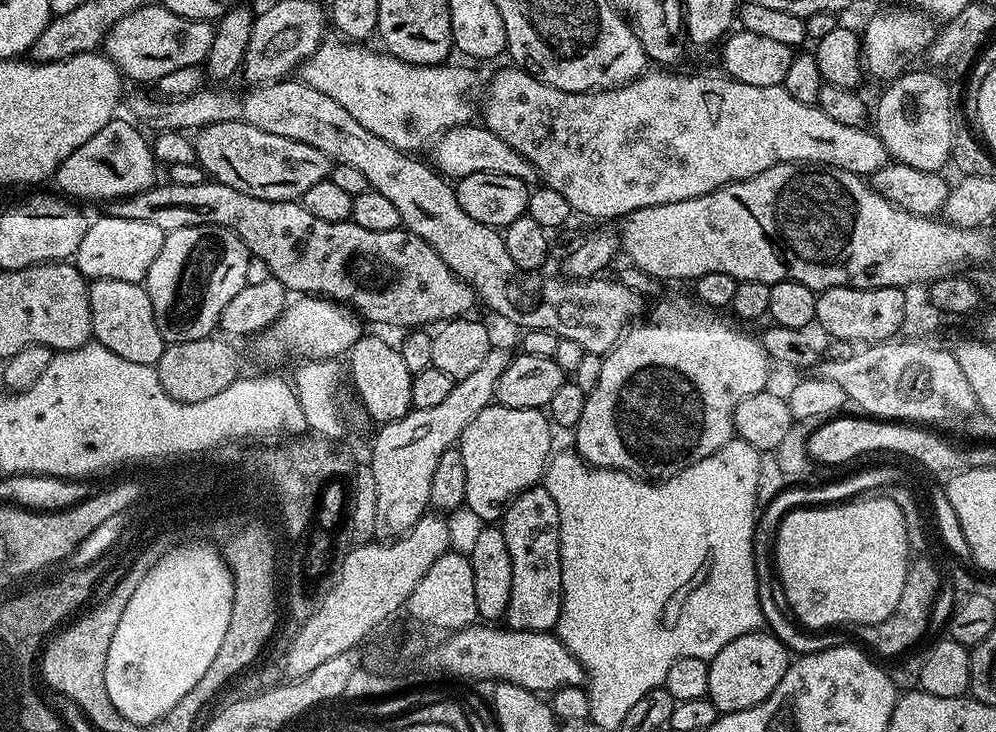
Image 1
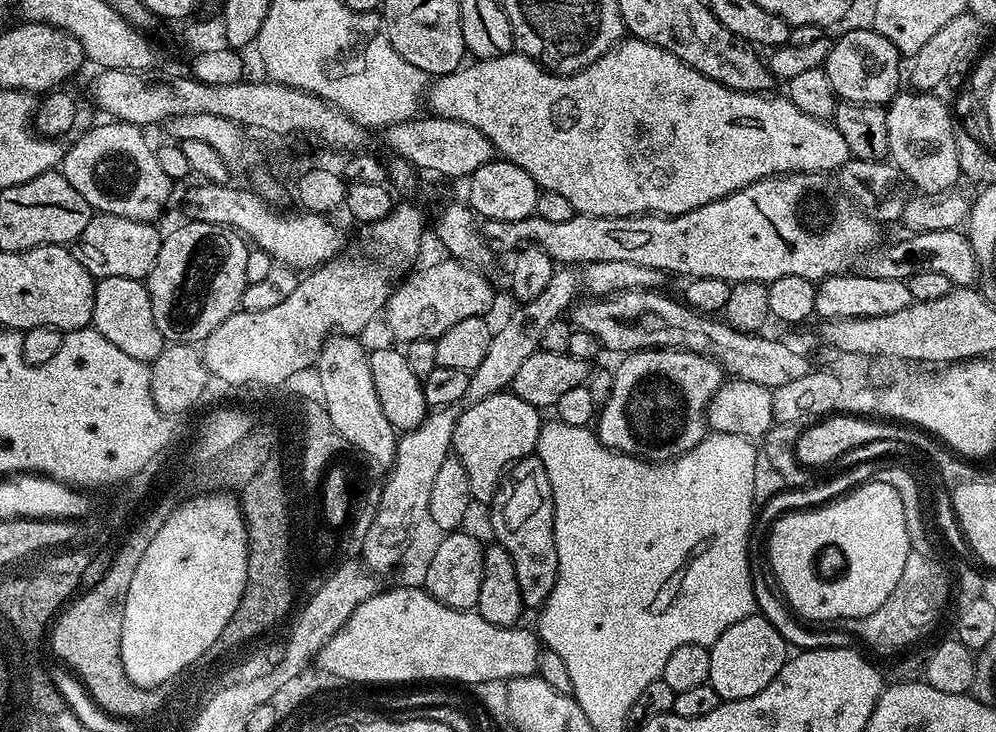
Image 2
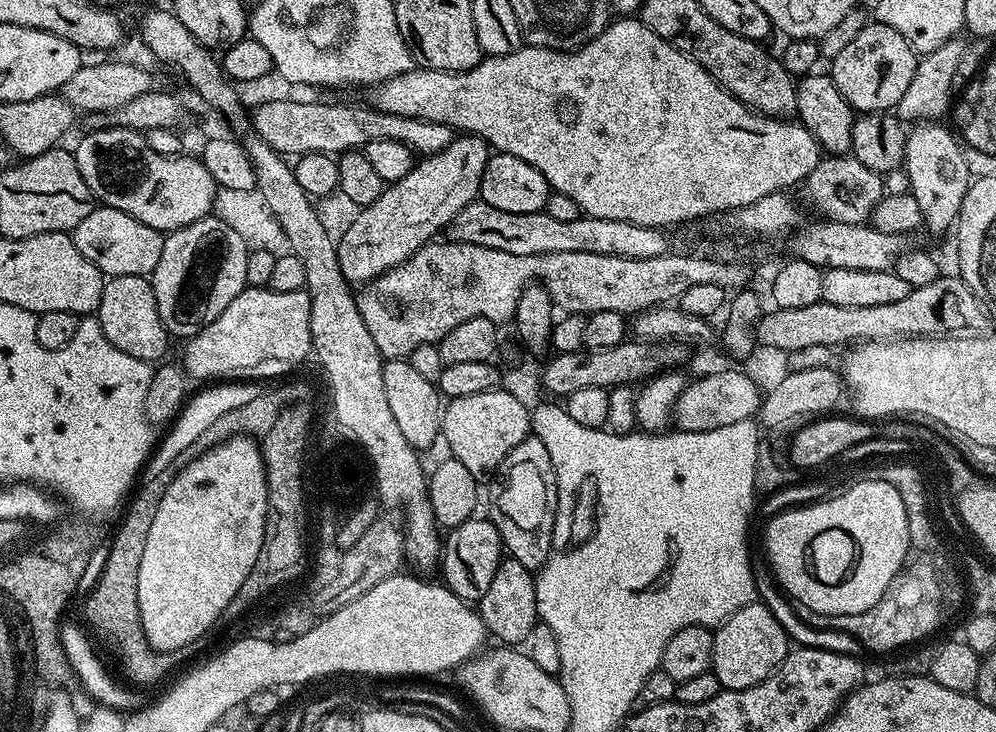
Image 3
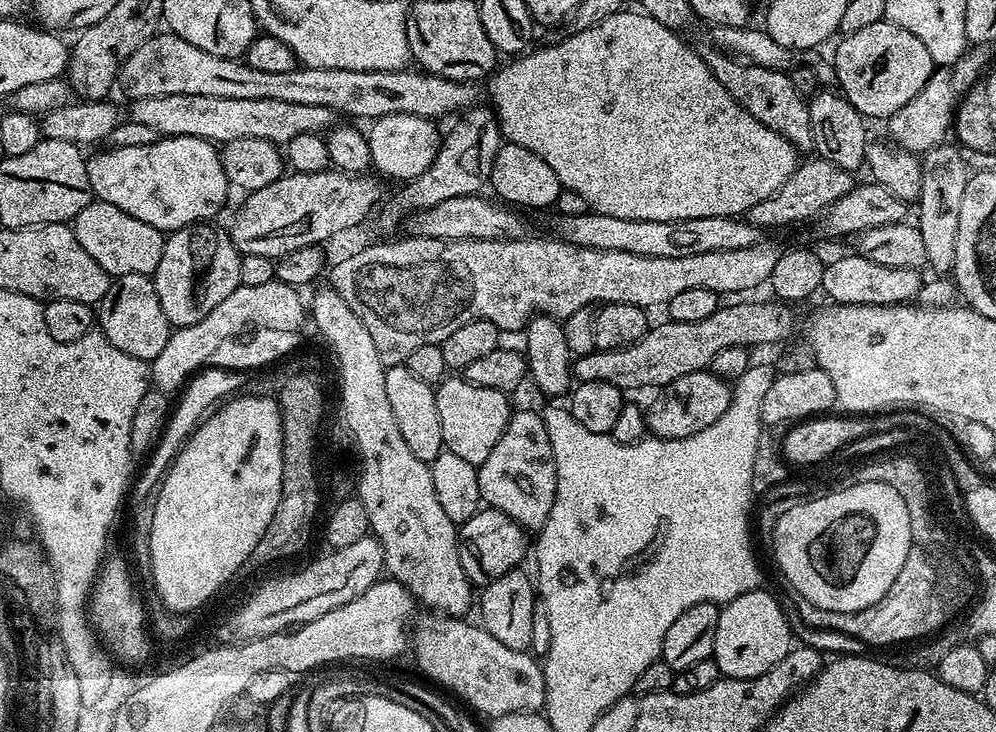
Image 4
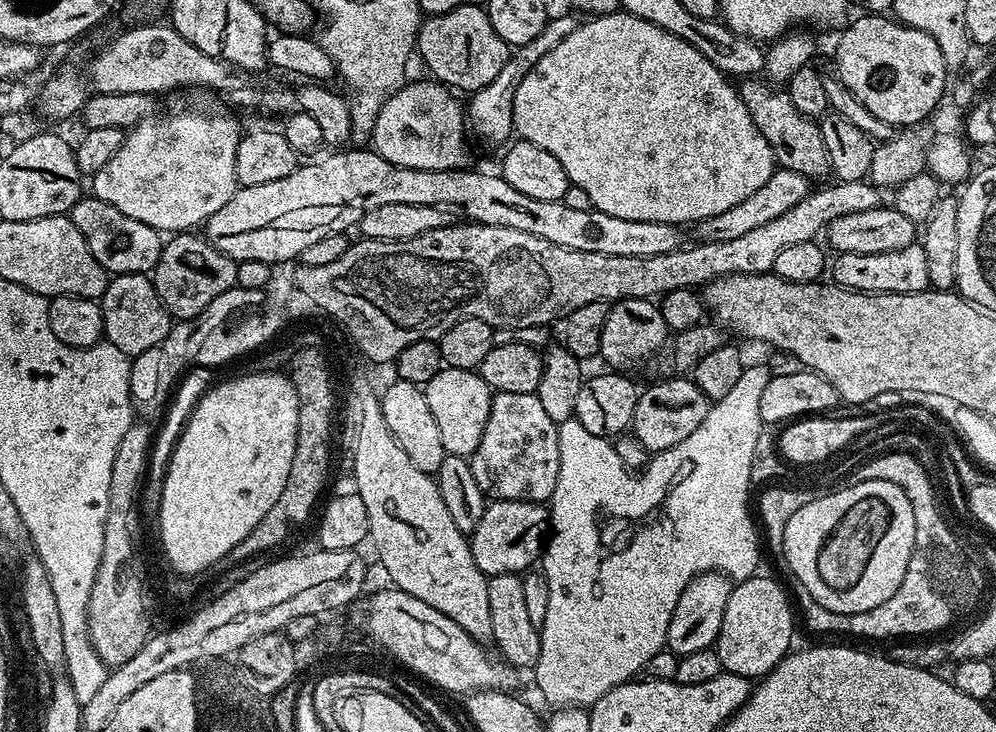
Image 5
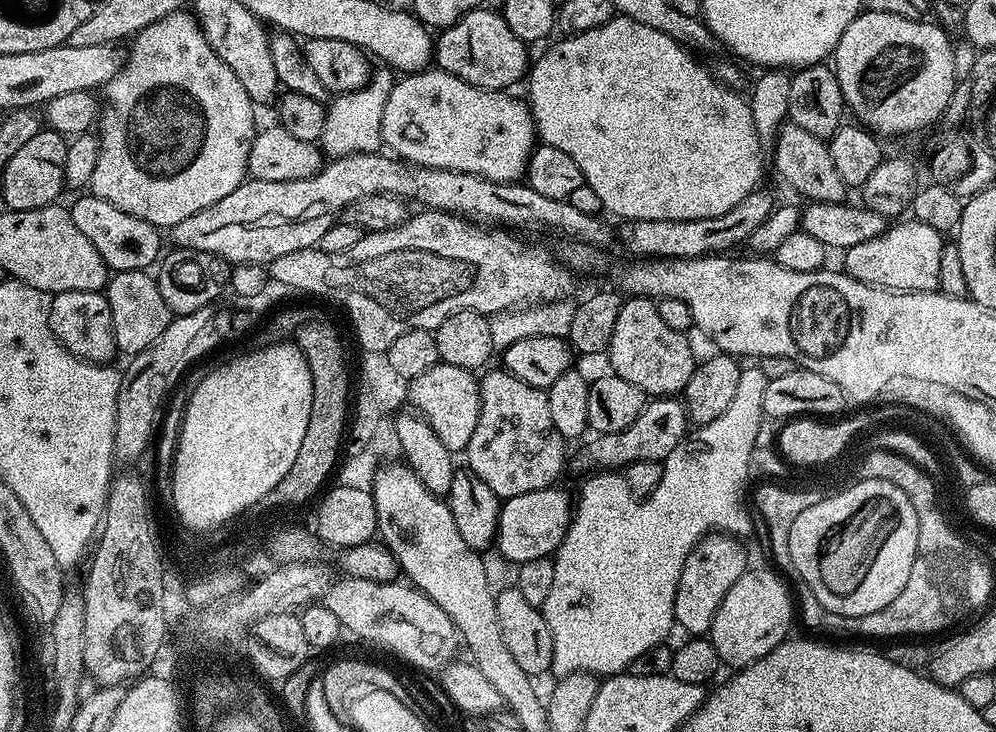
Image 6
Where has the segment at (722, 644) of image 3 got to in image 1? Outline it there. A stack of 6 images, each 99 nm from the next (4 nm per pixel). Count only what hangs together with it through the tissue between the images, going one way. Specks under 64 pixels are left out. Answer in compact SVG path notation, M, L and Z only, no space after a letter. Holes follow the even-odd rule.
M768 630L747 632L734 642L726 642L718 654L708 661L710 682L708 683L708 699L714 702L717 713L737 712L750 706L758 706L770 694L774 694L774 686L782 682L782 674L786 674L790 663L790 650Z

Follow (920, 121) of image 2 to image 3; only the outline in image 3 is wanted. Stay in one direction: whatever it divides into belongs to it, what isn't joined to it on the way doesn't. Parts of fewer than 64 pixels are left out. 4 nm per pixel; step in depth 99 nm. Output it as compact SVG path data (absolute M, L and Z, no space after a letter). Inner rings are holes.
M920 122L913 128L916 129L907 133L902 163L903 171L908 171L907 187L918 202L923 227L932 232L944 232L947 228L949 231L959 217L970 183L963 158L964 148L961 141L951 131L948 133L940 122Z

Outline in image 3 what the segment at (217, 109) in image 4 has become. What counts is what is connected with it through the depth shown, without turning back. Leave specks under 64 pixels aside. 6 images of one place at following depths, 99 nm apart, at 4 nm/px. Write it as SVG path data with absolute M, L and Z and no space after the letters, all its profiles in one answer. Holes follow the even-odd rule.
M268 100L260 104L250 112L250 128L255 135L266 142L274 151L279 152L285 158L299 158L306 154L343 154L353 150L363 149L370 142L382 142L383 140L397 140L399 144L411 148L413 153L421 157L433 156L442 151L454 139L454 129L438 122L426 122L409 116L399 116L389 112L379 112L375 106L363 108L360 104L311 104L304 100Z

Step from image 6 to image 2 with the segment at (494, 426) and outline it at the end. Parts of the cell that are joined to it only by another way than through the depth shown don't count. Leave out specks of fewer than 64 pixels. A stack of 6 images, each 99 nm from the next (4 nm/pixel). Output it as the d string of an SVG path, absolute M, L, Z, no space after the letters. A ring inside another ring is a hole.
M523 456L508 469L492 497L492 532L495 543L501 544L514 562L518 574L518 590L522 590L525 609L539 609L550 598L554 582L558 582L558 550L554 542L554 494L546 466L539 456Z

